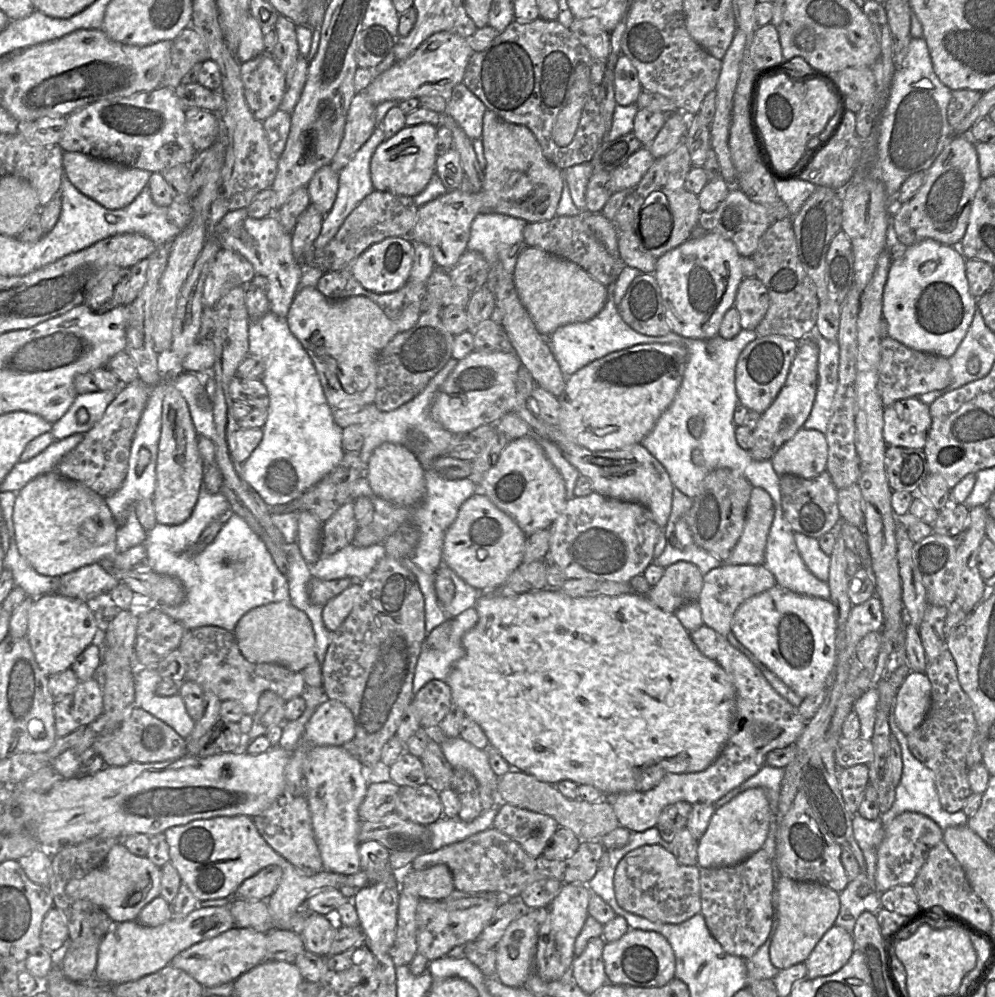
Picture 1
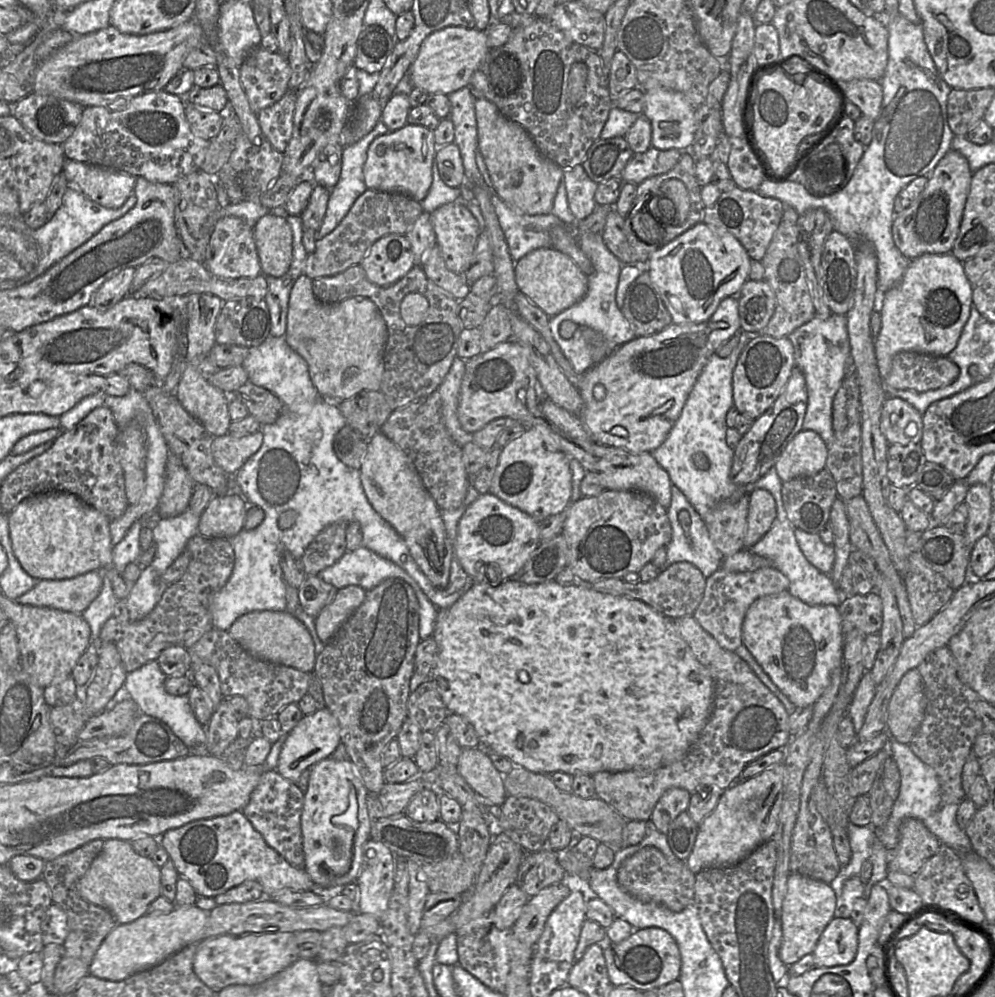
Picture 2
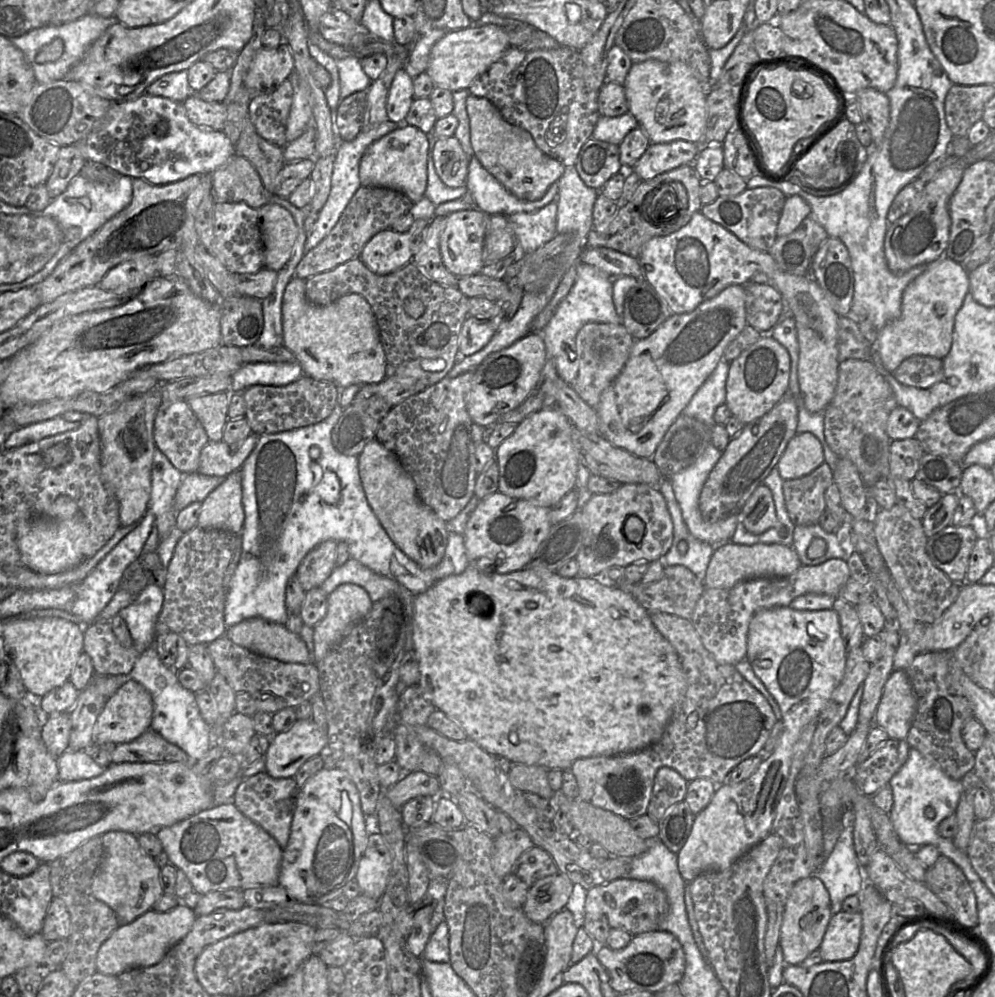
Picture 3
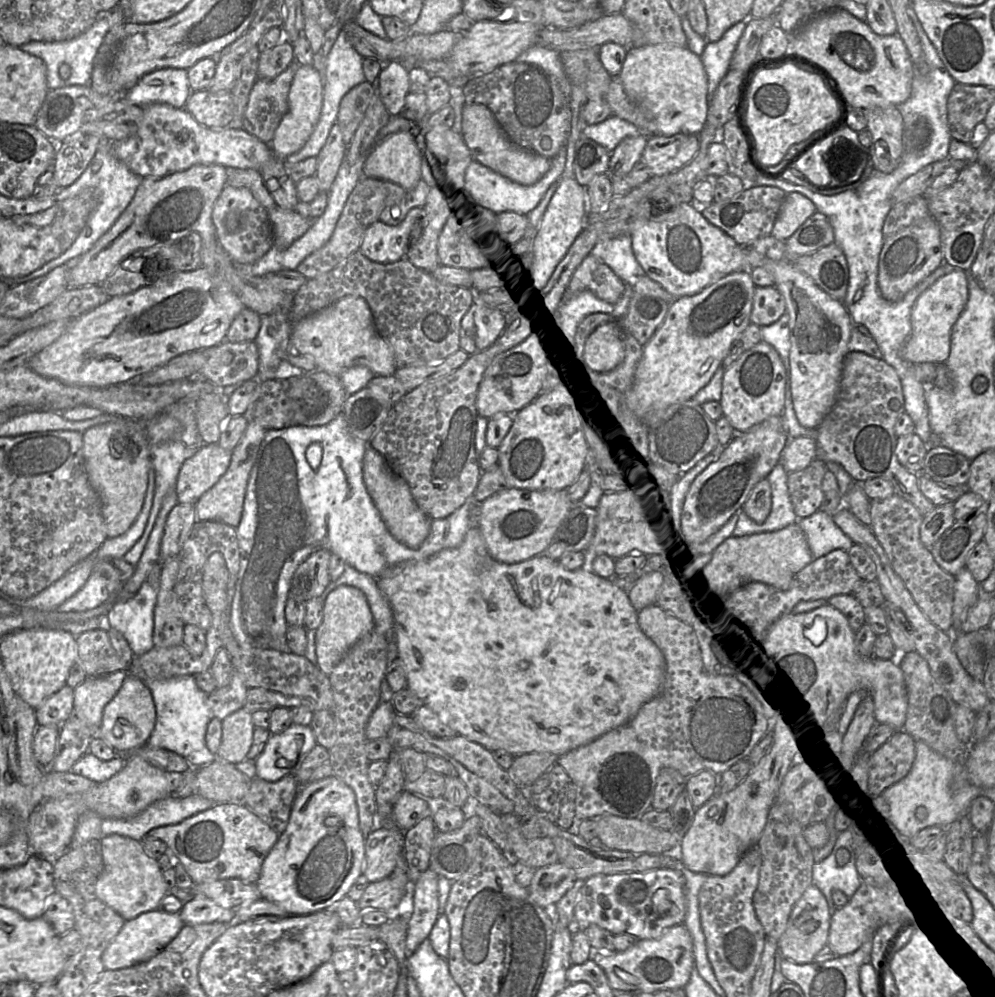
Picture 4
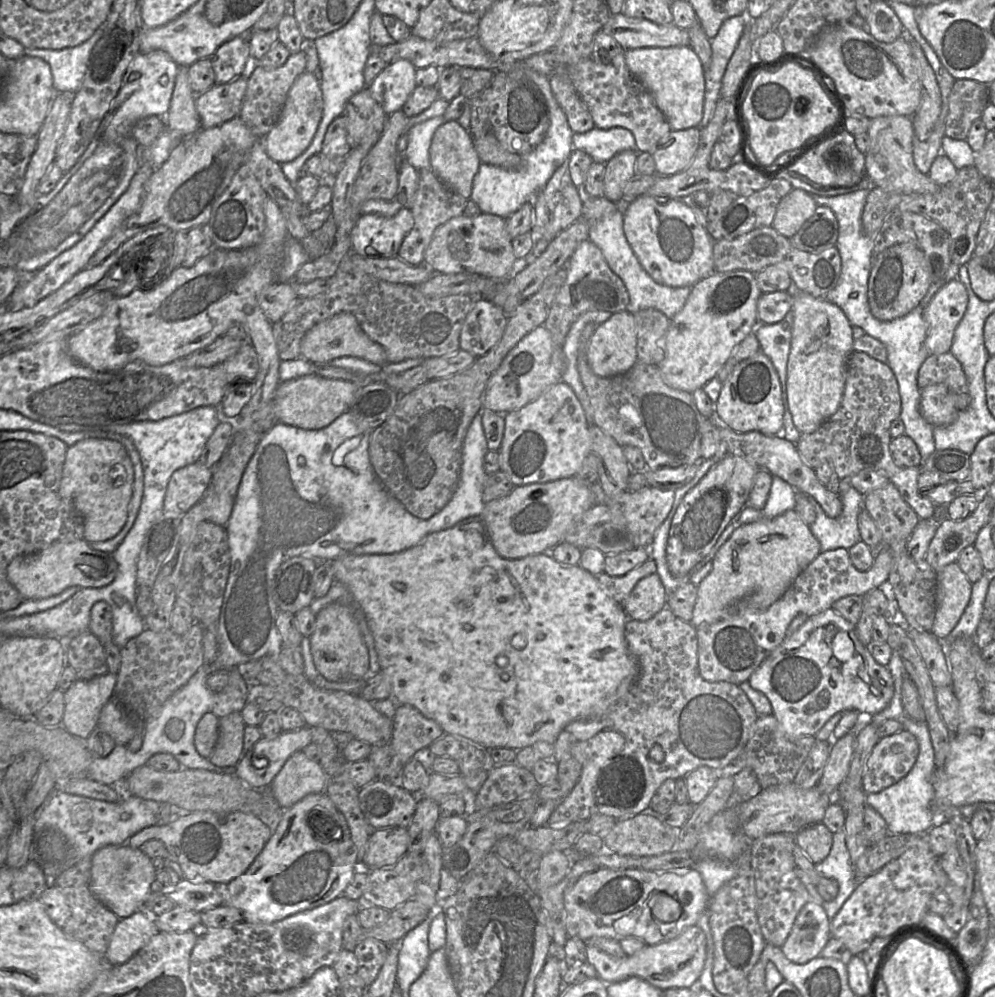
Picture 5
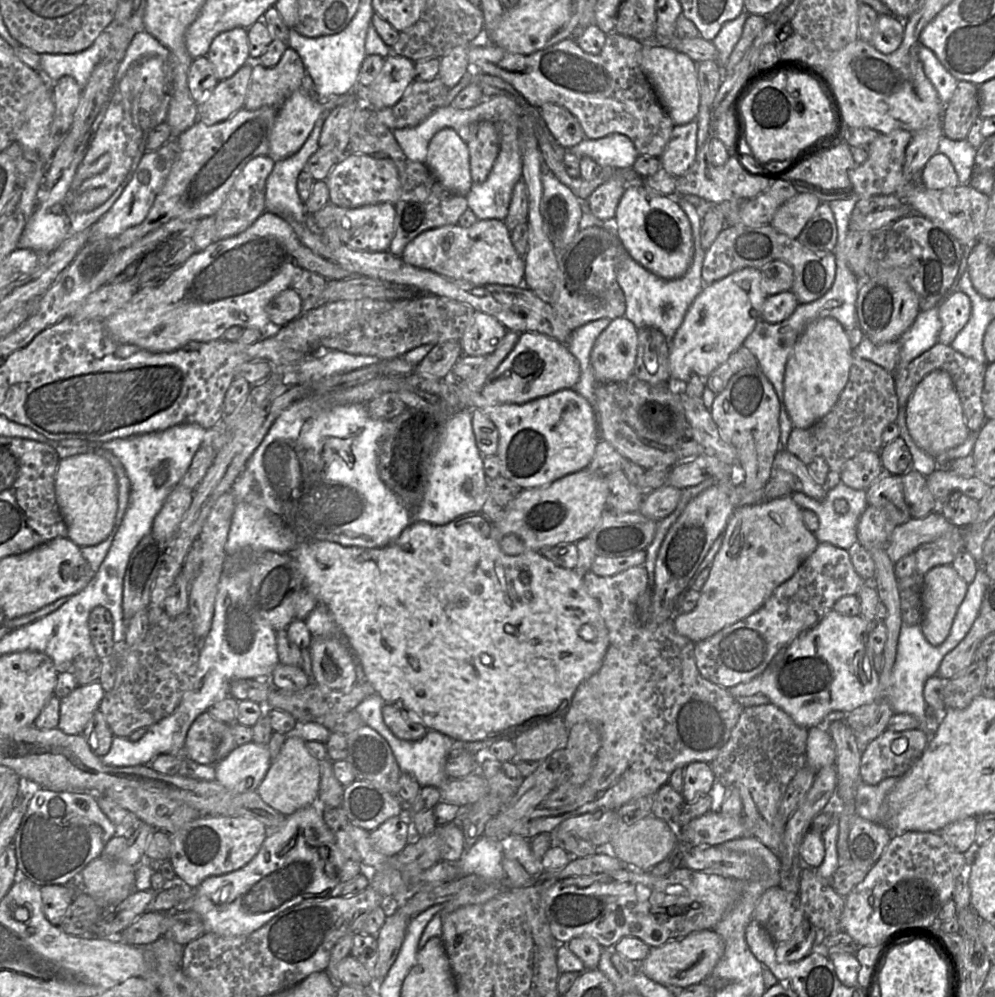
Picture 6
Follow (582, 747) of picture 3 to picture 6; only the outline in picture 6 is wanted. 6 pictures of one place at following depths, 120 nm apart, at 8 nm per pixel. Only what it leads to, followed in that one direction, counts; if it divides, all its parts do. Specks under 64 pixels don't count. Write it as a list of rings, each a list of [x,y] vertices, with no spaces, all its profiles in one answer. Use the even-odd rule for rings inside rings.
[[[464,514],[444,525],[435,525],[423,521],[416,521],[409,525],[401,535],[391,542],[389,545],[382,548],[363,548],[343,546],[337,543],[327,541],[315,541],[304,543],[289,552],[290,558],[296,564],[297,569],[301,575],[301,588],[307,589],[318,601],[318,604],[325,604],[332,615],[335,623],[339,627],[342,636],[346,640],[349,648],[353,652],[358,666],[357,666],[357,680],[365,681],[371,684],[375,694],[379,695],[386,704],[398,705],[405,709],[410,715],[414,715],[421,720],[421,723],[429,730],[437,731],[454,741],[464,742],[480,742],[488,744],[500,739],[513,739],[527,727],[538,722],[554,719],[557,717],[564,717],[567,713],[572,698],[578,686],[594,675],[601,667],[607,649],[610,644],[609,631],[605,621],[600,613],[600,604],[597,599],[593,598],[587,592],[584,584],[583,576],[579,575],[574,569],[567,569],[556,565],[547,559],[541,552],[527,551],[518,555],[508,555],[504,553],[500,547],[498,535],[494,524],[484,514]]]

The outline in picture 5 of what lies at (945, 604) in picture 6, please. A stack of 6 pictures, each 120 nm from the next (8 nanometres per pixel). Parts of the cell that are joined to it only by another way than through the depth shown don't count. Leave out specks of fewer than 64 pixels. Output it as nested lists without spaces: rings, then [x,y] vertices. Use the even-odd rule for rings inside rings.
[[[957,563],[948,564],[936,572],[936,613],[931,633],[944,639],[964,613],[971,597],[972,583]]]

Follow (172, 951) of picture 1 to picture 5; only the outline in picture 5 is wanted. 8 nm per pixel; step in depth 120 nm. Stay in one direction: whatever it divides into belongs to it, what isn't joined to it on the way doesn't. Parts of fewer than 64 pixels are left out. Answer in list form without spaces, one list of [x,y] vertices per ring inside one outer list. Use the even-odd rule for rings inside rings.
[[[137,911],[120,919],[110,939],[105,958],[109,966],[126,963],[159,932],[150,913]]]

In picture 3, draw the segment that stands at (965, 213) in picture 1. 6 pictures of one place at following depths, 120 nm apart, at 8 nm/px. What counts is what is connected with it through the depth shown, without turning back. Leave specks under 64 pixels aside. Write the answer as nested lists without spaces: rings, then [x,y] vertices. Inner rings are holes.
[[[947,167],[926,183],[916,207],[889,224],[884,239],[884,253],[891,272],[901,274],[921,265],[935,262],[944,256],[948,245],[951,218],[948,204],[960,184],[966,167]]]

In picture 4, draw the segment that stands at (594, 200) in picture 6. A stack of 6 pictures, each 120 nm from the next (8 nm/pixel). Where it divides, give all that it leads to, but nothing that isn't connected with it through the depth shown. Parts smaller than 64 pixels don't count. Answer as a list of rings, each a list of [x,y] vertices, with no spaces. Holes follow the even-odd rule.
[[[642,134],[636,137],[626,137],[611,153],[609,172],[610,177],[627,175],[641,159],[648,138]]]

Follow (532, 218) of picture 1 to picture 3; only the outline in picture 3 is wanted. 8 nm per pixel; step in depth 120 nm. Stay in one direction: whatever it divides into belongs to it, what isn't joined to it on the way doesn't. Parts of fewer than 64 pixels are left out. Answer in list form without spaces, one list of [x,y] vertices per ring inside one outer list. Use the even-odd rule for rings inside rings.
[[[469,94],[466,109],[474,156],[510,193],[526,201],[539,200],[560,179],[565,166],[539,150],[531,134],[507,122],[488,99]],[[475,207],[458,210],[446,216],[446,224],[440,235],[440,253],[444,266],[453,275],[464,277],[479,274],[485,266],[483,248],[488,215]]]

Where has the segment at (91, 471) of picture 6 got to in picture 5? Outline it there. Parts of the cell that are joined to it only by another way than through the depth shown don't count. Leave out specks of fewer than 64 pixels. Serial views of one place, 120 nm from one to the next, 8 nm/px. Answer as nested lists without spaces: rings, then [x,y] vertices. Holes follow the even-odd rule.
[[[86,439],[68,447],[59,486],[60,496],[69,501],[84,518],[84,539],[88,543],[115,537],[128,518],[128,505],[133,494],[134,468],[124,446],[110,439]]]

